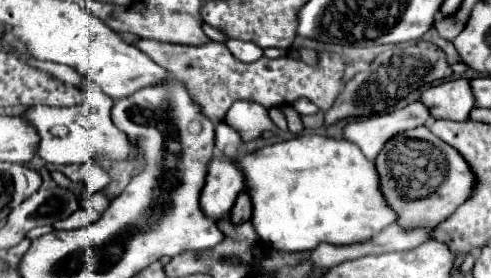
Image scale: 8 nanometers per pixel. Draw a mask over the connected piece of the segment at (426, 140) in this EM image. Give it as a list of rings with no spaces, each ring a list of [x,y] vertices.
[[[419,126],[389,138],[377,156],[375,166],[383,196],[397,214],[395,224],[403,230],[437,226],[439,222],[447,220],[473,190],[473,174],[467,162],[457,150],[431,134],[427,126]]]

